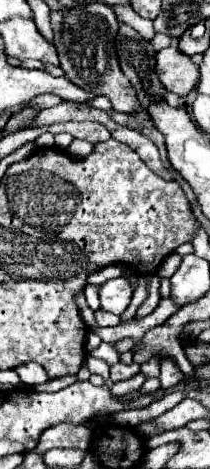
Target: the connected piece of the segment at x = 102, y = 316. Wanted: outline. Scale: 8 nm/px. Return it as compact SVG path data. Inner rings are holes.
M100 309L94 315L96 315L98 325L102 325L102 327L108 327L108 325L112 327L112 325L118 325L122 321L120 315L114 315L114 313L108 313L108 311L100 311Z

